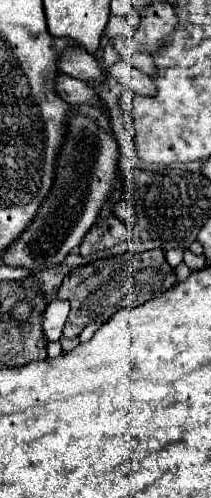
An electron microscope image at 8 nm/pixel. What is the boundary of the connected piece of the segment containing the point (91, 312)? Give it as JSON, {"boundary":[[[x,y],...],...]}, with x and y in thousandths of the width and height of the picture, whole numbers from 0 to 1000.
{"boundary":[[[763,500],[687,504],[687,508],[592,508],[507,520],[441,524],[422,532],[346,540],[308,560],[270,588],[280,600],[318,600],[336,608],[327,641],[299,657],[308,677],[365,677],[403,653],[422,649],[507,649],[555,624],[602,616],[659,616],[706,600],[782,588],[839,564],[829,540],[782,524],[782,508]]]}

